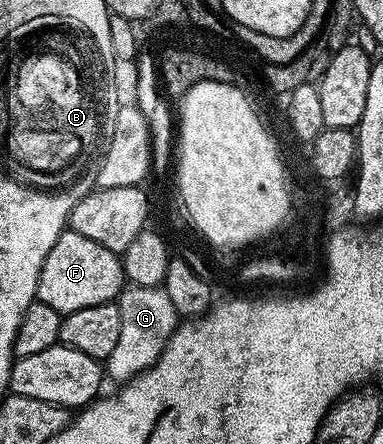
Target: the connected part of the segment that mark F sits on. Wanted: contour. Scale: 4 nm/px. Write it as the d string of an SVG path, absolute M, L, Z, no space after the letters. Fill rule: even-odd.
M68 228L57 240L57 244L49 248L41 264L35 296L38 301L49 304L49 308L64 315L77 312L77 308L93 308L93 304L116 301L124 286L120 255L97 244L97 240L89 240L89 236L81 236Z

